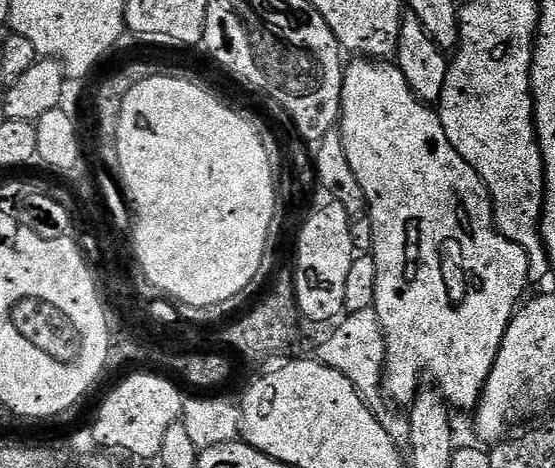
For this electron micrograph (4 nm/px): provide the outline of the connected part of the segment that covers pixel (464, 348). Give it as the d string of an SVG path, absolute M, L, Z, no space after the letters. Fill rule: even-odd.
M357 57L352 61L353 64L345 67L339 130L343 137L343 149L347 149L347 161L351 161L351 169L355 169L355 177L359 177L359 185L363 185L367 216L374 231L371 254L375 263L375 295L372 308L377 312L377 324L385 334L385 370L381 377L381 390L386 400L389 398L393 403L409 405L422 386L421 378L430 375L433 378L432 386L441 392L450 408L457 410L458 407L461 411L472 412L481 400L481 391L495 365L495 357L499 357L499 345L503 345L509 323L522 302L521 294L525 287L530 286L527 253L499 234L493 220L493 202L487 185L479 173L475 173L473 166L459 157L455 145L447 141L440 114L430 104L417 99L415 93L411 93L411 85L407 85L407 77L403 77L401 70L392 62L374 61L368 57Z

